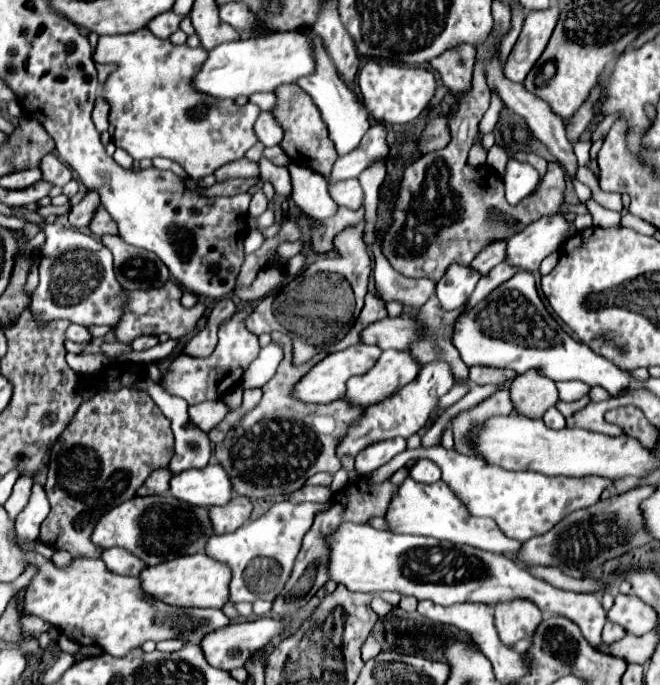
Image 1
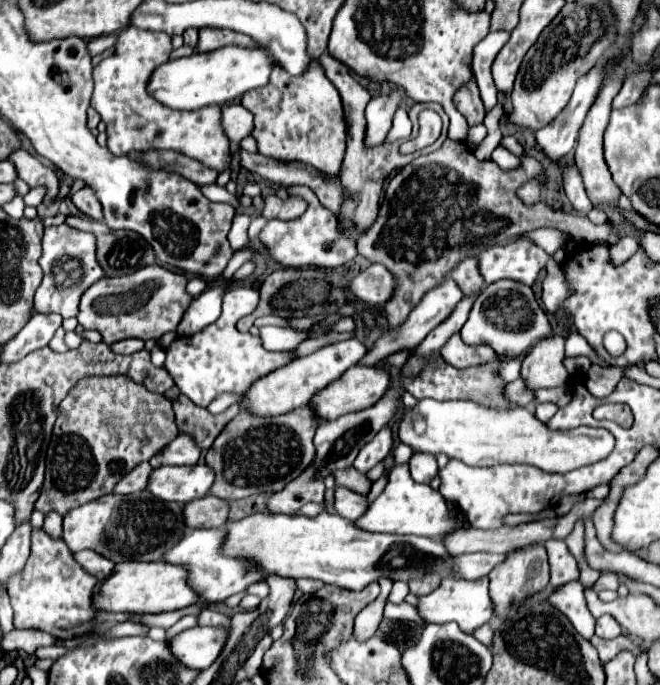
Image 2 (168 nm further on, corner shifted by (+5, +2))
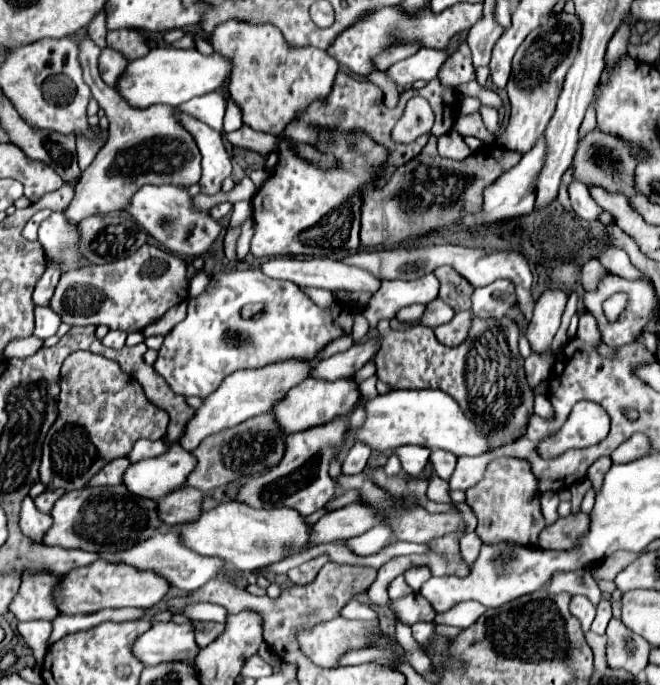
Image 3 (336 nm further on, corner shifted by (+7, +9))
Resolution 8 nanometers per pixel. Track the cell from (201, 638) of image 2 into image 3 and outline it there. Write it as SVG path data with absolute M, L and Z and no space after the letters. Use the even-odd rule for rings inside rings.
M153 622L153 626L133 642L131 650L145 666L171 660L193 660L199 652L193 626L175 622Z

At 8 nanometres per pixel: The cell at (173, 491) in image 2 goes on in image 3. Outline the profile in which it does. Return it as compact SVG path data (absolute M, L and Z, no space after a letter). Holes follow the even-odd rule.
M161 438L169 450L157 458L141 460L129 466L125 470L123 484L125 488L133 490L133 494L149 500L159 500L165 494L173 492L175 488L183 486L189 472L195 468L195 458L191 452L183 450L179 444L173 444L165 438Z

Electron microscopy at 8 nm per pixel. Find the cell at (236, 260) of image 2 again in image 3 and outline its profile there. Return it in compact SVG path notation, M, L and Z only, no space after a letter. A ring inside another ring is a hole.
M204 271L199 272L189 282L188 299L193 299L199 296L205 290L209 283L210 275Z

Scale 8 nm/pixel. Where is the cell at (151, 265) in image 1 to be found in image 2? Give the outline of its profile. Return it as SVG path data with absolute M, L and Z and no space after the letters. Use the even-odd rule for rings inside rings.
M69 217L67 223L97 237L97 261L105 275L127 275L139 267L155 263L151 245L147 245L147 241L143 241L137 233L111 231L105 223L91 221L87 217Z

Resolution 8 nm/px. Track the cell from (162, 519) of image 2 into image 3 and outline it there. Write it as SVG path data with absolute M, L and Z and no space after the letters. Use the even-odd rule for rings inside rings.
M123 484L119 486L97 486L97 488L83 488L83 490L73 490L63 494L61 500L55 502L53 512L51 512L53 524L45 532L43 544L47 546L61 546L61 548L79 548L87 552L117 552L125 550L139 540L149 538L149 532L157 526L161 526L161 520L157 516L157 504L147 498L139 498L131 494Z

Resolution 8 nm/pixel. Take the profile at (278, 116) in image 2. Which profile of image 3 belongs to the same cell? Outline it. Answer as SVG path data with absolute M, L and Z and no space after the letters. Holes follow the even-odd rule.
M237 20L223 22L211 34L211 44L213 44L215 52L225 54L225 58L229 58L233 62L233 74L229 74L227 90L229 90L231 98L235 100L235 104L241 108L243 122L247 126L251 126L253 130L269 132L275 136L283 134L285 126L295 118L297 110L305 108L309 102L313 102L317 98L325 98L331 92L335 74L339 70L337 60L331 58L325 50L289 48L285 44L285 38L281 36L281 32L271 24L249 24L249 22L237 22Z

